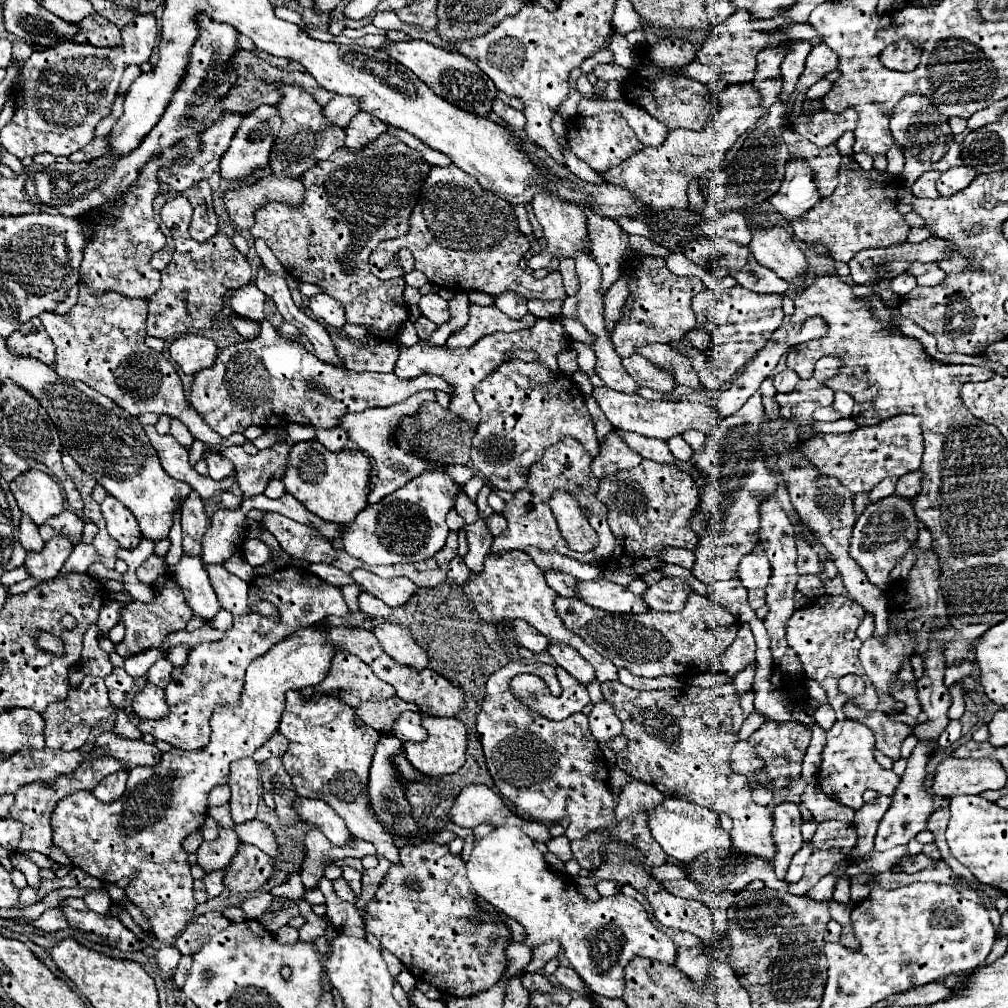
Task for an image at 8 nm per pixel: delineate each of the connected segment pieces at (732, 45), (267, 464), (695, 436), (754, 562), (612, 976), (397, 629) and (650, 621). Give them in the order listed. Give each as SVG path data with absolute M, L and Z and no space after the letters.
M746 10L733 13L724 22L712 28L708 38L702 44L702 48L696 54L696 60L702 64L716 64L722 68L722 78L730 84L738 82L752 82L752 74L756 70L756 56L758 52L768 44L768 34L762 34L751 29L751 14Z
M278 442L272 448L260 450L256 456L250 456L242 450L242 446L230 446L222 450L222 456L226 456L234 464L236 482L244 498L252 498L262 494L272 478L284 478L290 448L292 444Z
M688 430L686 434L682 434L682 438L690 444L690 448L694 452L698 452L698 450L702 450L702 446L706 446L706 436L700 434L700 432L696 432L696 430Z
M748 554L746 558L742 558L740 566L738 566L738 578L744 584L744 588L754 590L754 588L766 588L768 580L770 580L770 562L768 558L762 554Z
M500 826L478 840L466 862L466 870L480 898L526 928L524 942L528 946L538 948L548 940L560 940L566 958L590 992L620 998L624 992L624 966L636 956L654 958L664 964L674 964L676 960L674 942L650 922L648 912L638 900L622 892L598 902L582 900L574 886L564 884L562 874L554 874L544 864L542 852L520 828Z
M384 622L374 628L374 636L378 638L382 650L398 664L410 666L414 670L422 670L428 666L426 652L414 642L414 638L404 626Z
M692 592L688 596L688 602L682 612L644 612L644 614L610 614L602 612L598 608L588 606L586 602L578 598L562 598L558 596L554 600L554 608L558 608L558 616L562 618L564 626L578 634L588 646L592 646L598 654L602 654L606 660L610 660L618 668L626 668L628 672L644 678L658 678L658 676L696 676L702 674L702 668L710 668L710 662L716 662L724 650L734 642L738 620L736 616L730 616L730 612L714 602L710 602L706 596L700 596Z

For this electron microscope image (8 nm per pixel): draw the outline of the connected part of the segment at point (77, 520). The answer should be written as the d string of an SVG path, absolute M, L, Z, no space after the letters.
M64 510L60 516L54 516L44 526L40 526L40 536L44 542L48 542L52 538L52 534L62 534L62 536L70 538L72 544L80 544L82 528L84 528L82 518L70 510Z

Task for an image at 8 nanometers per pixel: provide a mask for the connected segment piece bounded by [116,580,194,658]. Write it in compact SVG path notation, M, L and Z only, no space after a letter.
M168 580L166 586L160 590L160 594L156 594L156 600L152 604L132 602L122 610L122 622L126 628L126 636L124 636L122 644L116 646L116 652L122 658L142 654L150 648L156 648L166 654L166 648L162 646L162 638L166 638L166 634L172 634L174 630L184 630L192 616L194 616L194 612L186 606L186 598L182 594L182 588L176 582Z

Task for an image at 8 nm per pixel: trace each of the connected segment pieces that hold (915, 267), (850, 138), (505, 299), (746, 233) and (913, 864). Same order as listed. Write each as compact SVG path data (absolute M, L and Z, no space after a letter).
M912 262L912 268L908 270L912 276L916 276L920 286L938 286L946 280L946 272L938 264L922 264Z
M846 132L842 135L836 142L840 156L852 156L852 154L854 154L852 144L854 144L854 134L852 134L852 132Z
M504 292L504 294L500 294L494 300L494 306L500 308L510 318L524 318L528 314L526 298L522 298L522 294L518 294L518 292Z
M726 212L722 214L718 220L712 222L704 222L700 226L700 230L704 232L704 236L722 236L728 238L740 246L748 246L750 244L750 230L746 226L746 218L740 212Z
M906 852L906 854L904 854L896 864L900 866L900 872L914 874L914 872L918 872L918 870L924 870L924 868L932 866L932 864L934 864L934 860L930 860L930 858L928 858L928 856L924 856L924 854L910 856L910 854Z

